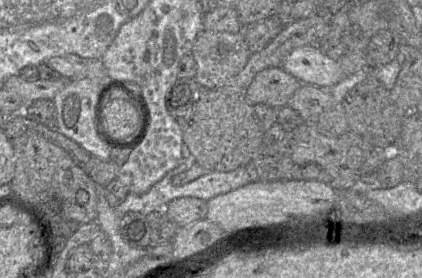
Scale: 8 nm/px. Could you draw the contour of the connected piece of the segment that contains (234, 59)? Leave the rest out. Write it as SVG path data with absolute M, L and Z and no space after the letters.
M202 29L191 53L196 62L195 80L201 87L215 89L227 85L247 64L251 52L242 32L211 31Z

